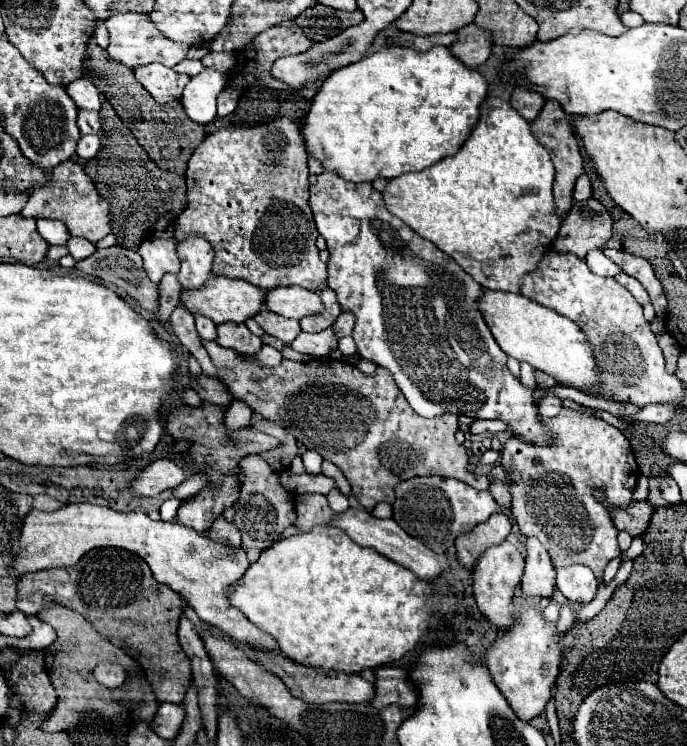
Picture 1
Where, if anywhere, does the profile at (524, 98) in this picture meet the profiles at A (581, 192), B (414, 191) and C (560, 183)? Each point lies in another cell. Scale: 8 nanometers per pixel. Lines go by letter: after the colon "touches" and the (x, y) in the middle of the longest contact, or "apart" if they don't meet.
A: apart
B: touches (518, 112)
C: touches (539, 113)

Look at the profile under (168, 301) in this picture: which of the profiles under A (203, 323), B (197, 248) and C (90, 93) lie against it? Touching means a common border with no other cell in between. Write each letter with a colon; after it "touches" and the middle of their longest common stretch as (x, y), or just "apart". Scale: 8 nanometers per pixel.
A: apart
B: touches (178, 282)
C: apart

